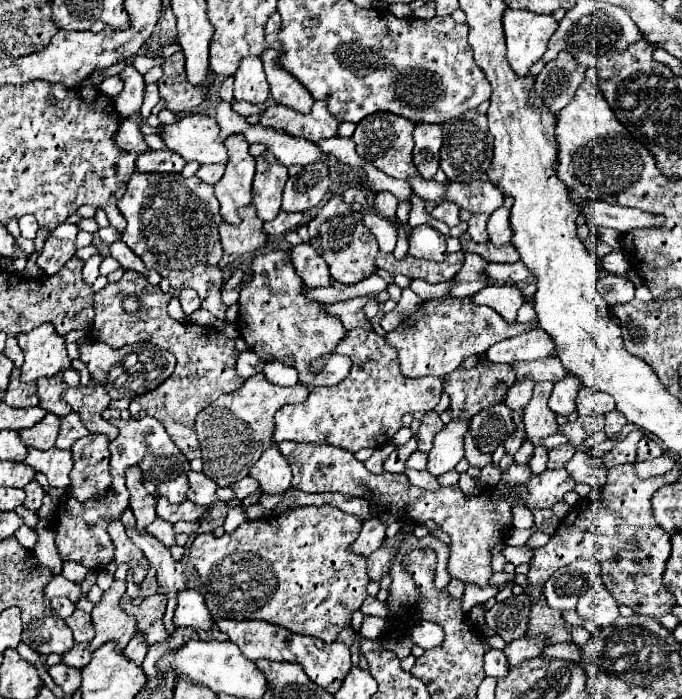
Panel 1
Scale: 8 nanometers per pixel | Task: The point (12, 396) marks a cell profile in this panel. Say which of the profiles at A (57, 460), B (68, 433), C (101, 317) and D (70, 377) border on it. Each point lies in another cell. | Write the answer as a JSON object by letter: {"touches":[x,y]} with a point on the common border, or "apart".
{"A":"apart","B":"apart","C":"apart","D":{"touches":[37,393]}}

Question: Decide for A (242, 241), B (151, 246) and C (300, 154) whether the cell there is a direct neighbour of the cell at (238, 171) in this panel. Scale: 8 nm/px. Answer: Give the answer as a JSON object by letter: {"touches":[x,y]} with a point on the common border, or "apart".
{"A":{"touches":[238,215]},"B":{"touches":[218,203]},"C":{"touches":[245,138]}}

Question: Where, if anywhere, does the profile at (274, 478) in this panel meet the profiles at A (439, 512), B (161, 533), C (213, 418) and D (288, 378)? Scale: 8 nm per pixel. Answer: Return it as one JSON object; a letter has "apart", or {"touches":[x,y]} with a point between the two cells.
{"A":{"touches":[287,464]},"B":"apart","C":{"touches":[259,458]},"D":"apart"}

